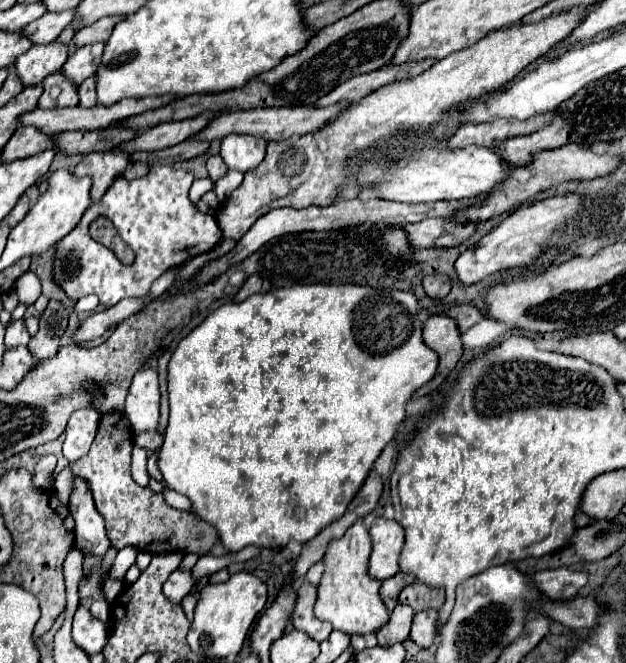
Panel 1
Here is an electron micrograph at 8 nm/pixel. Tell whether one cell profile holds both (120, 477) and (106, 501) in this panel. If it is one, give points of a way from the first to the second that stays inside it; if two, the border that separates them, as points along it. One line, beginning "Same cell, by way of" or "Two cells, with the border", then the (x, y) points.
Same cell, by way of (111, 489)

